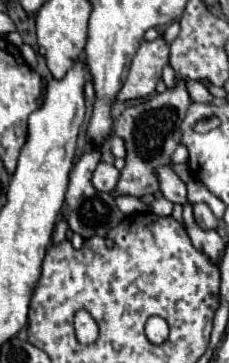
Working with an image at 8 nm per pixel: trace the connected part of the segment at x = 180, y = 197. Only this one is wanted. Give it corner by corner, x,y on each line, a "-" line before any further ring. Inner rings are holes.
170,166
158,168
156,172
160,178
162,194
174,204
186,204
186,184
176,176
176,172

